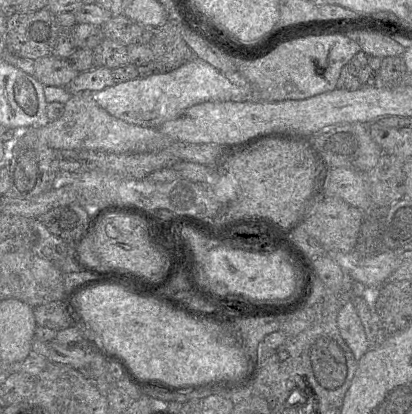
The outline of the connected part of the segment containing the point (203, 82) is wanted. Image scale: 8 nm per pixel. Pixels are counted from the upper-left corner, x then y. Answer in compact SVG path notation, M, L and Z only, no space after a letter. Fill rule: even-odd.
M196 57L170 72L114 83L103 90L91 92L91 95L112 116L143 127L158 127L176 119L188 108L207 101L259 101L248 82L234 84L219 70Z

